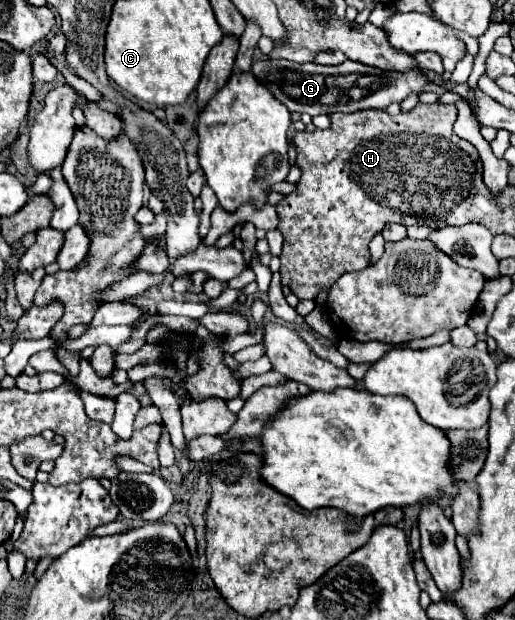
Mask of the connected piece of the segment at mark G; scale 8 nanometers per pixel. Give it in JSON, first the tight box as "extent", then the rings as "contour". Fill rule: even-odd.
{"extent":[252,59,428,115],"contour":[[[346,59],[342,65],[328,67],[328,65],[316,65],[316,63],[292,63],[292,61],[258,61],[252,65],[252,73],[256,79],[268,87],[274,97],[288,107],[288,111],[298,113],[310,113],[314,115],[330,115],[336,111],[342,113],[354,113],[362,109],[384,109],[394,101],[404,101],[410,93],[420,93],[420,89],[428,83],[422,73],[416,69],[408,73],[396,73],[396,71],[380,71],[356,61]]]}

